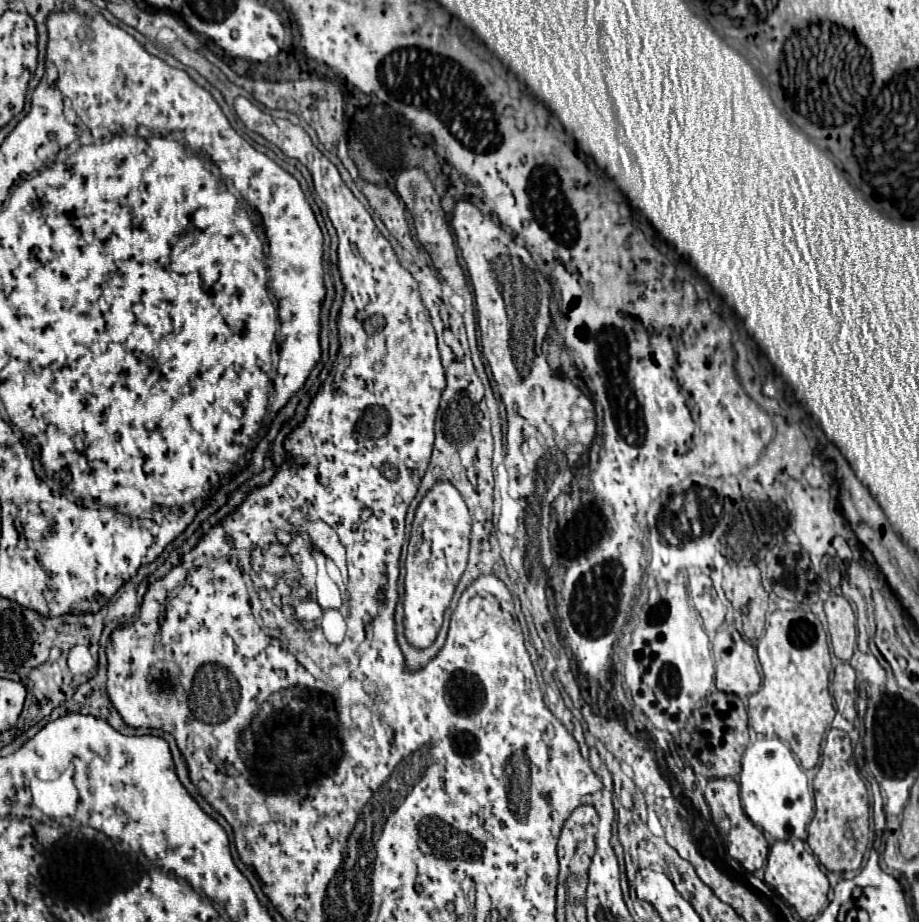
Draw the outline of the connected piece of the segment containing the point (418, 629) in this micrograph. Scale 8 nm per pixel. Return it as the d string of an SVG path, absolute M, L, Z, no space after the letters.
M437 480L415 512L405 564L405 636L417 648L427 648L441 628L443 614L467 568L469 536L471 514L463 496L449 480Z

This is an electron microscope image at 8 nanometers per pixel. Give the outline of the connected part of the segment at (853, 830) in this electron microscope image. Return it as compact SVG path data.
M829 730L821 752L821 766L817 776L813 778L813 788L817 810L807 828L807 844L829 872L843 874L845 868L857 870L863 860L863 852L867 850L869 800L867 788L857 772L857 766L853 764L851 740L843 730Z

